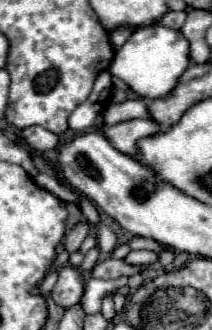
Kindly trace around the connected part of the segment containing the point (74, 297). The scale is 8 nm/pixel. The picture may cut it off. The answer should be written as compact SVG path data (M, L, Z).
M68 265L62 269L62 273L58 277L58 283L52 289L52 297L60 307L68 309L68 307L80 303L82 291L84 291L84 281L82 281L80 269Z

